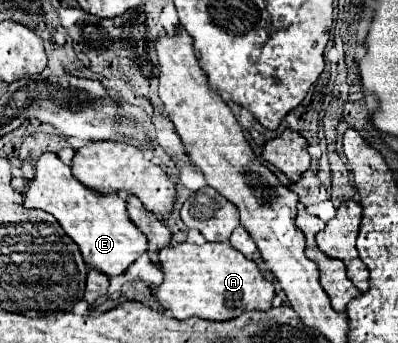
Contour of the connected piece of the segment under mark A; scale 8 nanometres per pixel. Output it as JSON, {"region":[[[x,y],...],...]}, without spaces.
{"region":[[[179,243],[159,251],[163,283],[155,287],[155,297],[175,319],[235,319],[245,311],[267,311],[273,301],[273,283],[263,277],[257,263],[233,249],[229,243]]]}

